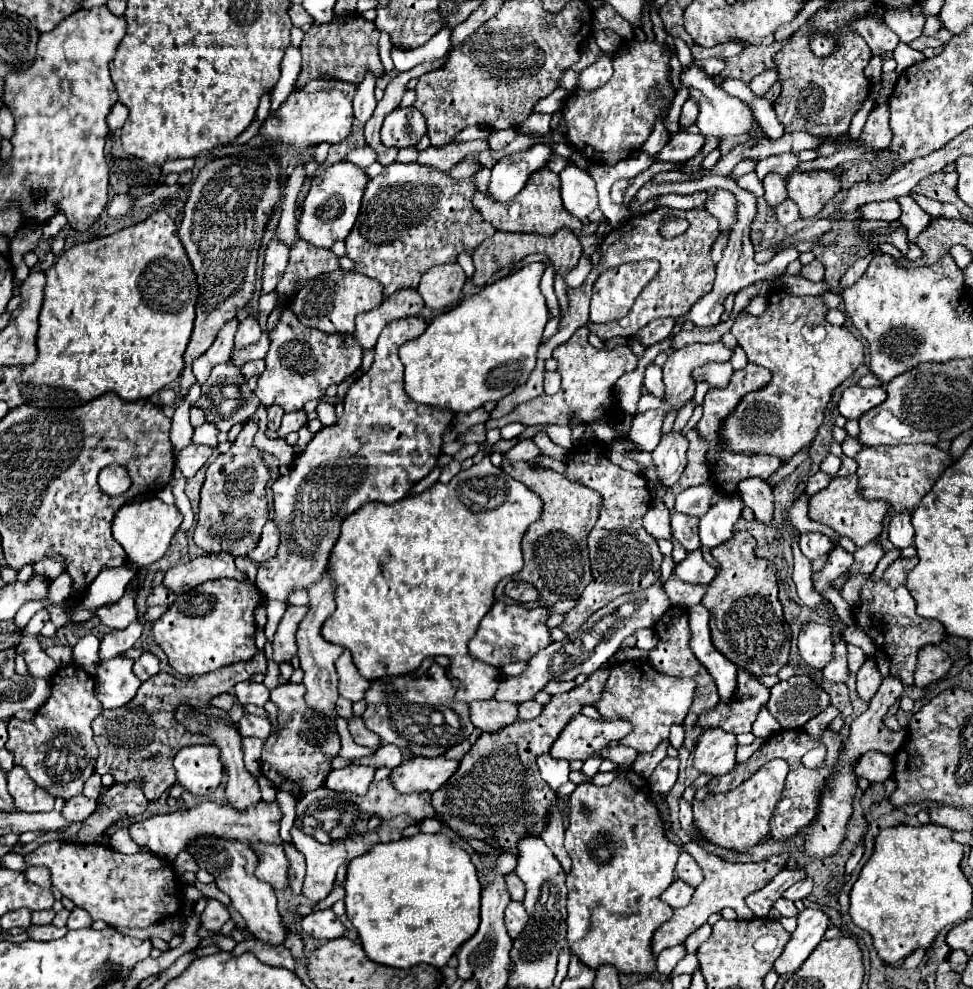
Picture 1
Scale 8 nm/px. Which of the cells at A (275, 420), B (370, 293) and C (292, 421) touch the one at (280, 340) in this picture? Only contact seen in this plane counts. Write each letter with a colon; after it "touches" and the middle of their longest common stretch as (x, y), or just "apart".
A: touches (278, 406)
B: touches (314, 327)
C: touches (294, 411)

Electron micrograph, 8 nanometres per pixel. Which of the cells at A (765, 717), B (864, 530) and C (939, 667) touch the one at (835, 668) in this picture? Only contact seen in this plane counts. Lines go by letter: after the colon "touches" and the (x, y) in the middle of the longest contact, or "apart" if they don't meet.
A: apart
B: apart
C: apart

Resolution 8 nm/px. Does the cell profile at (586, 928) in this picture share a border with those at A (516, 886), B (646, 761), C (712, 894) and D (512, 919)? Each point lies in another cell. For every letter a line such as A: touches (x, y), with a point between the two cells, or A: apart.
A: apart
B: touches (638, 773)
C: touches (655, 931)
D: apart

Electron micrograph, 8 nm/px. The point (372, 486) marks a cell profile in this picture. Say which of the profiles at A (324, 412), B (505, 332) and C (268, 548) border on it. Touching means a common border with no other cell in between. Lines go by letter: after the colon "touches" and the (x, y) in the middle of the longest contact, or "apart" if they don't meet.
A: touches (331, 426)
B: touches (403, 376)
C: touches (279, 541)

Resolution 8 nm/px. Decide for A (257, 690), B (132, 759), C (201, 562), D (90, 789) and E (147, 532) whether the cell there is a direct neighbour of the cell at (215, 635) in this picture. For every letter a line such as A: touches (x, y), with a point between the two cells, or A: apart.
A: apart
B: touches (218, 669)
C: touches (212, 579)
D: apart
E: apart

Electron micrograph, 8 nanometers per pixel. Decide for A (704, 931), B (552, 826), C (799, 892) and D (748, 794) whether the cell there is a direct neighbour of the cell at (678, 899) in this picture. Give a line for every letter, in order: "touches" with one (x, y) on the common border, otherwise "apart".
A: apart
B: apart
C: apart
D: apart

